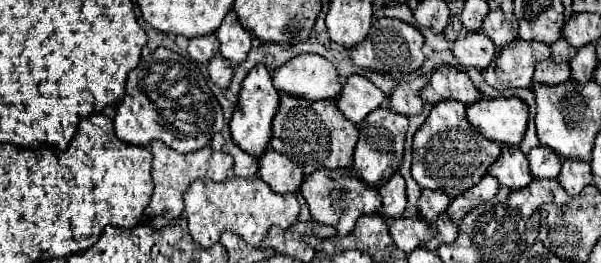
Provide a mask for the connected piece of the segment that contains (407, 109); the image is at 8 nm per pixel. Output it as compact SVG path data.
M418 77L410 83L402 83L392 89L390 95L390 109L400 115L420 115L424 109L424 103L420 99L420 91L426 87L428 77Z

